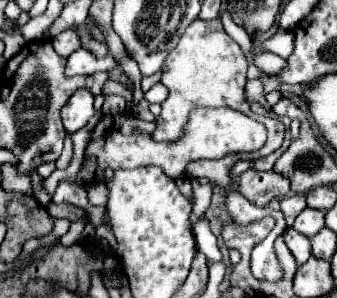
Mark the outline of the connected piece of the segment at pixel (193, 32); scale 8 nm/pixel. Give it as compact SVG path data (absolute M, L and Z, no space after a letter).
M193 20L185 34L181 36L179 44L175 46L175 50L169 54L169 58L165 60L165 72L161 82L169 88L169 98L161 104L163 110L157 118L157 130L151 134L153 140L177 140L181 138L181 126L185 126L187 122L187 114L193 108L199 106L209 106L209 108L221 108L221 106L229 106L233 110L239 110L247 116L251 116L253 120L261 120L263 124L267 124L267 132L269 136L273 136L273 140L265 142L265 148L271 148L271 152L275 152L281 142L283 142L283 124L277 118L265 118L265 116L257 116L251 112L245 94L243 94L243 86L247 82L245 72L247 72L247 58L243 56L239 44L235 40L231 40L223 26L221 20Z

